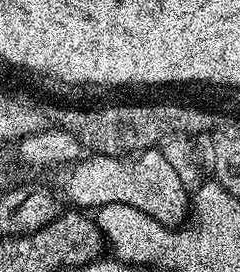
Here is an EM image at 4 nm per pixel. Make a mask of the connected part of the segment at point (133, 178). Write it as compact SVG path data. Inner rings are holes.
M155 148L119 157L108 157L105 153L82 156L68 168L56 170L56 192L81 211L96 211L109 203L125 203L163 225L181 227L191 213L191 193L183 179L179 179L179 171L175 171L172 160L161 152L160 148Z

